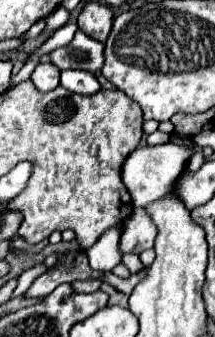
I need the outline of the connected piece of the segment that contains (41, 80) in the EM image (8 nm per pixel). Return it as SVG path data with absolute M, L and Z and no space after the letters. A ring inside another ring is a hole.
M50 62L46 64L38 64L30 76L30 80L34 82L34 86L40 92L50 92L60 84L60 68L54 68Z

